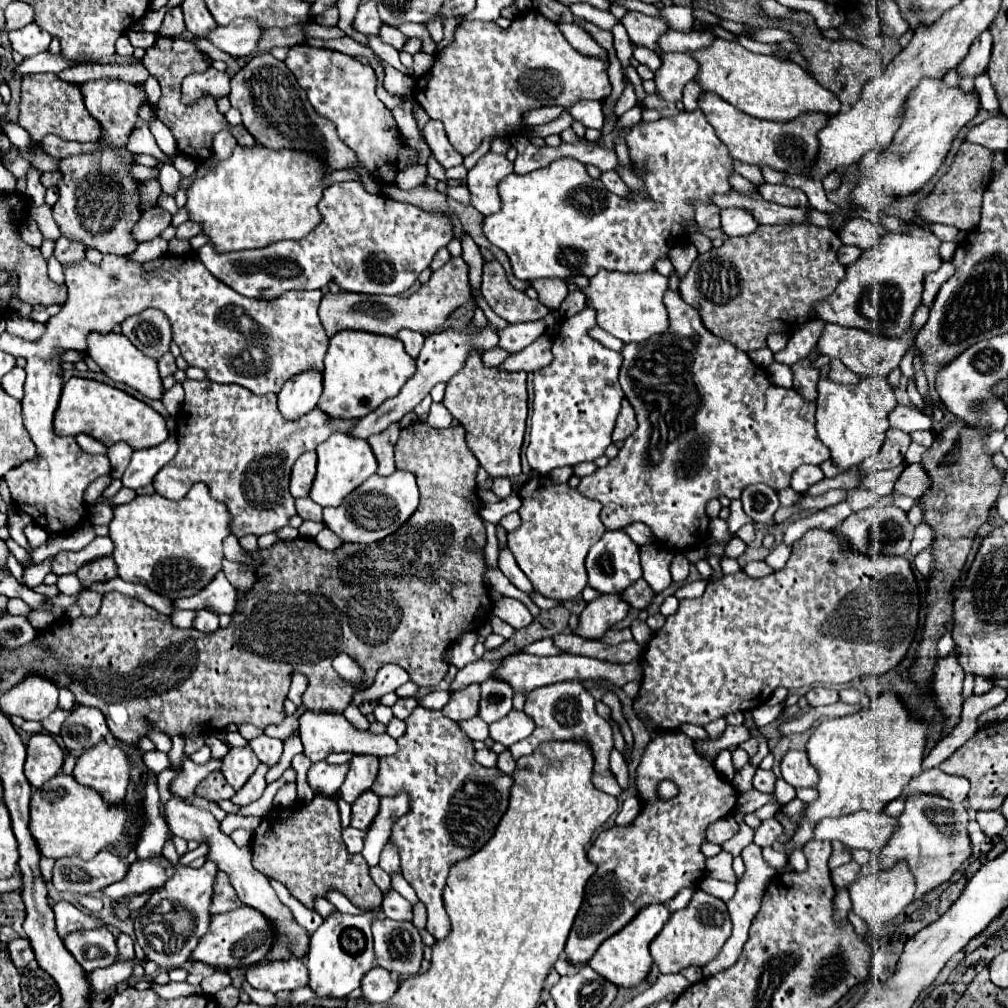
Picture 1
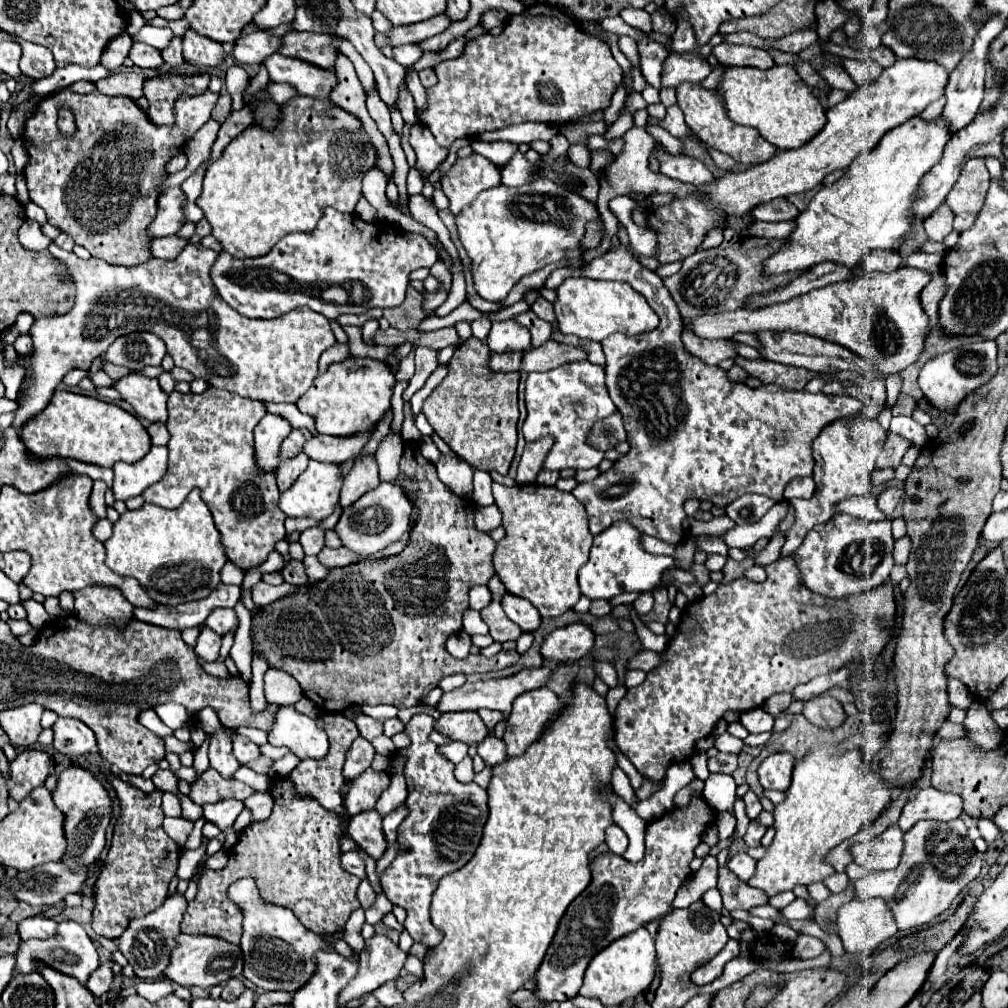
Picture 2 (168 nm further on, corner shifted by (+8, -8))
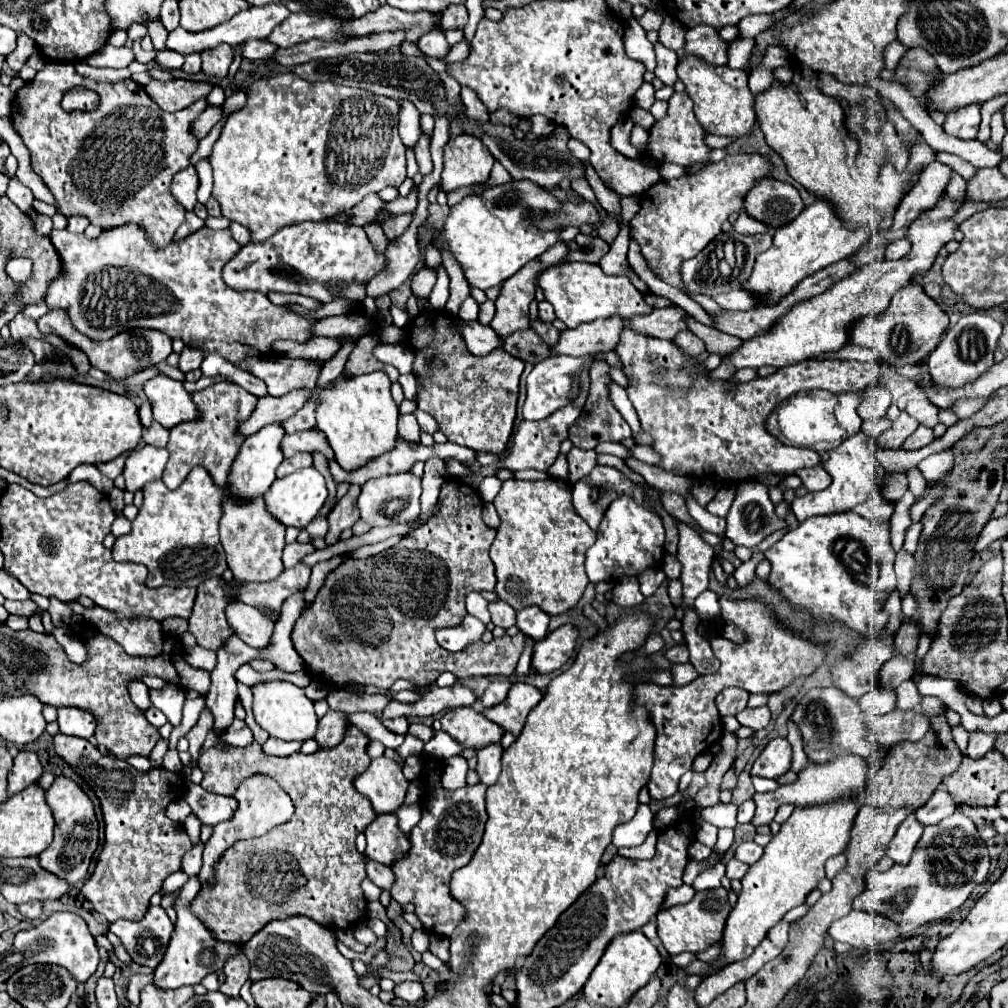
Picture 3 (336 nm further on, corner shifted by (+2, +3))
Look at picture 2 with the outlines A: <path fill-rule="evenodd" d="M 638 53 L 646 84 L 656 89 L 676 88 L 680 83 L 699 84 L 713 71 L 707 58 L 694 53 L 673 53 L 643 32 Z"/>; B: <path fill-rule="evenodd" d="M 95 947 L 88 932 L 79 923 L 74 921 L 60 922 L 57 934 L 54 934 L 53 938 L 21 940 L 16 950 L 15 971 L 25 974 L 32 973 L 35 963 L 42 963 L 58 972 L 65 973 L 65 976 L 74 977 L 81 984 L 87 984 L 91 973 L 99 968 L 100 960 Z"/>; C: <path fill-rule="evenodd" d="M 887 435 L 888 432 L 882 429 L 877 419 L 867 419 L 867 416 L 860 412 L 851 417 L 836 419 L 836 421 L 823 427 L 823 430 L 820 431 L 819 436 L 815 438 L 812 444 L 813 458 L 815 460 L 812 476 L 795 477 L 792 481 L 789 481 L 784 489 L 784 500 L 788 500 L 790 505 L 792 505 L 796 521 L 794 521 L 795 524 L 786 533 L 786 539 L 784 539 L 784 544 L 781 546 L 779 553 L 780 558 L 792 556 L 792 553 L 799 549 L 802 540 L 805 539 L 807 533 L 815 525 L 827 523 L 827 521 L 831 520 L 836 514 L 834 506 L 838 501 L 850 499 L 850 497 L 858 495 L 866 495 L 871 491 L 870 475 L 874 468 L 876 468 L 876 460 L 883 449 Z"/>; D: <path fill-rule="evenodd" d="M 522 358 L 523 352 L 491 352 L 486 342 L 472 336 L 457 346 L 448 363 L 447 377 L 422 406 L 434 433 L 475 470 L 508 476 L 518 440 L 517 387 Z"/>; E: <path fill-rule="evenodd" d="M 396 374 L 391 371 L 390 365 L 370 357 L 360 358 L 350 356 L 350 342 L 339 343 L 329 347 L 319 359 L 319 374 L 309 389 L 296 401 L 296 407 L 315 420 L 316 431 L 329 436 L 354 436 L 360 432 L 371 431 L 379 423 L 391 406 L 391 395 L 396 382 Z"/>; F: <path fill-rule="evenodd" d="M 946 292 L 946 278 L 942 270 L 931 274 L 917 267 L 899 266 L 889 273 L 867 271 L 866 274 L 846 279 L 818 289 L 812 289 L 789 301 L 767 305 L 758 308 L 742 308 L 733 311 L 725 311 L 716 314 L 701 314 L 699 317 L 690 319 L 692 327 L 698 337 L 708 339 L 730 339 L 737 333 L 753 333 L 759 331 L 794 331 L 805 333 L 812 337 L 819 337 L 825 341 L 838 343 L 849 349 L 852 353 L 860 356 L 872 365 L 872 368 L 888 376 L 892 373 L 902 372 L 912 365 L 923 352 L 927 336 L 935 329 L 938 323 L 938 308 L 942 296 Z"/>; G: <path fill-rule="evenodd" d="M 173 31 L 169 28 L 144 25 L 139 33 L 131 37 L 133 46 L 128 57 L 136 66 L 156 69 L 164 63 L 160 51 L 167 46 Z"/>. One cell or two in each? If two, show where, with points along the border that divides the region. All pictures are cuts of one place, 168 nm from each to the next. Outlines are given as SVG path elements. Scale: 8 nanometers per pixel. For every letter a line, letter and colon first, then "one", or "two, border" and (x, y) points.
A: two, border (670, 52), (661, 64), (659, 83), (661, 87)
B: one
C: two, border (812, 475), (815, 483), (813, 494), (808, 498), (796, 497), (789, 501)
D: two, border (491, 352), (486, 364), (491, 370), (517, 372)
E: two, border (349, 356), (343, 360), (332, 362), (319, 374)
F: two, border (932, 274), (919, 293), (920, 304), (929, 320), (927, 323), (928, 332)
G: two, border (133, 42), (145, 42), (152, 45), (159, 52)

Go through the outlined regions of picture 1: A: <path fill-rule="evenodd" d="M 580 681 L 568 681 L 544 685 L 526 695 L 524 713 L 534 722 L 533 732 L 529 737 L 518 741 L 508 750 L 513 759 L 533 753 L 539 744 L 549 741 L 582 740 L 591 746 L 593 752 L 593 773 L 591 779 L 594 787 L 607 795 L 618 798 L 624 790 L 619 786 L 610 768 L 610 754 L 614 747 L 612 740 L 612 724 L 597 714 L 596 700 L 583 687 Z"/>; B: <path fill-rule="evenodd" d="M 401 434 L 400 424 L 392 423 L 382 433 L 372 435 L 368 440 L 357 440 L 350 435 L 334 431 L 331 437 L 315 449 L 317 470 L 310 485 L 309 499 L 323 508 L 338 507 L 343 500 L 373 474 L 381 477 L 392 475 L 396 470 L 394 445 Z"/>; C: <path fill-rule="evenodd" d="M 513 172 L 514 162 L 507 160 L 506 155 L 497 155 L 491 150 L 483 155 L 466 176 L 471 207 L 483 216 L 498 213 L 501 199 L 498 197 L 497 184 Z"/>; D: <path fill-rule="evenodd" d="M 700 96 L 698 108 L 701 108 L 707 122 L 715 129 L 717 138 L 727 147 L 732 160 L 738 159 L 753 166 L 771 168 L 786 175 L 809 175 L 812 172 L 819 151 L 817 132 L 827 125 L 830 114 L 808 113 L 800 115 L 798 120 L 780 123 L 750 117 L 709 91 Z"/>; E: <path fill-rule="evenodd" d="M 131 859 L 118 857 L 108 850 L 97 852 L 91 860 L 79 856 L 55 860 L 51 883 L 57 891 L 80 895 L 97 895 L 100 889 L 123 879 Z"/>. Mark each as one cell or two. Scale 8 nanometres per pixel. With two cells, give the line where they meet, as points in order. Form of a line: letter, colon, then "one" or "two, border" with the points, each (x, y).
A: one
B: two, border (367, 440), (366, 442), (377, 463), (376, 473)
C: one
D: one
E: one

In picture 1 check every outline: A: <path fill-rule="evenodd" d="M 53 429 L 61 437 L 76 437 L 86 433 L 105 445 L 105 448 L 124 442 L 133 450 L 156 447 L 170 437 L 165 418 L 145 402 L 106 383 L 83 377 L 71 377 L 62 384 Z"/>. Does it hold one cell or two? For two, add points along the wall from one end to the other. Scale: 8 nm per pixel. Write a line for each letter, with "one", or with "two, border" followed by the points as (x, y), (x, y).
A: one

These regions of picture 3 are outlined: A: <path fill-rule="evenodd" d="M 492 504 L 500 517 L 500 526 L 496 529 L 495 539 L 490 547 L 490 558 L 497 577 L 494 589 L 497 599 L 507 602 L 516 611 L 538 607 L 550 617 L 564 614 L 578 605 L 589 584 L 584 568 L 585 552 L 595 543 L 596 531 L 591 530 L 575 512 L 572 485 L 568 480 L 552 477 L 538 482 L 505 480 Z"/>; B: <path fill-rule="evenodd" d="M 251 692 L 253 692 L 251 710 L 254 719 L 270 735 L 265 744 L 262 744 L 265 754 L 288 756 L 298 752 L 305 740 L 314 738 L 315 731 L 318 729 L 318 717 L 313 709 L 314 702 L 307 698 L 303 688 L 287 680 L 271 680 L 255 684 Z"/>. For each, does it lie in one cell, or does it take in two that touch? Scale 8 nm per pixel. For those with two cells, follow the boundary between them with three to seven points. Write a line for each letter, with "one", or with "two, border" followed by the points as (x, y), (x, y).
A: one
B: two, border (270, 737), (287, 740), (303, 741)

